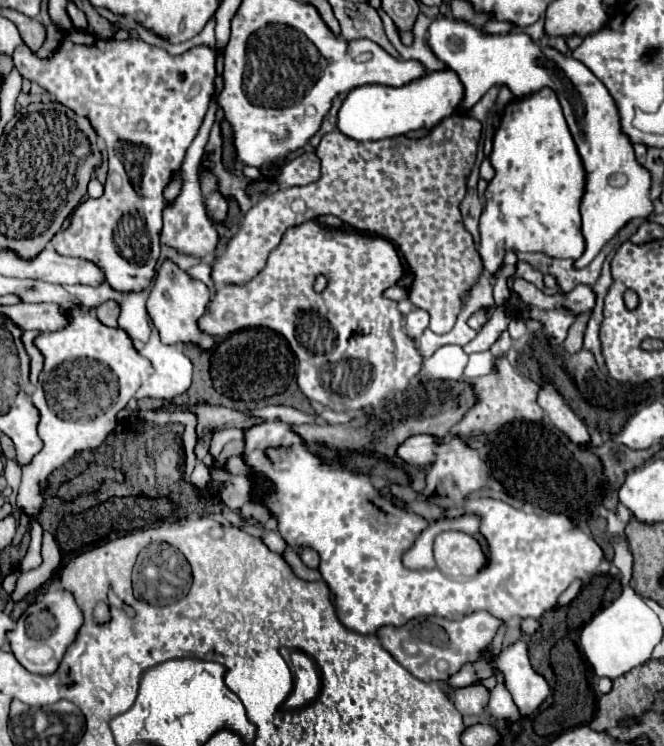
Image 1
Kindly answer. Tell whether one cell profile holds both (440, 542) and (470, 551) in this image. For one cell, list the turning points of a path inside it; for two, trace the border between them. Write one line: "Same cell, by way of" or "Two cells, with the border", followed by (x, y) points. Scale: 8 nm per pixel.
Same cell, by way of (466, 548)

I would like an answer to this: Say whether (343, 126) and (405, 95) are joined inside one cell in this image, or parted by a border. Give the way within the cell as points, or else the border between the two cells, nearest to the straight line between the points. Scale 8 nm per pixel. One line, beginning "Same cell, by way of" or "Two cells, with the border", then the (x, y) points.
Same cell, by way of (388, 115)

